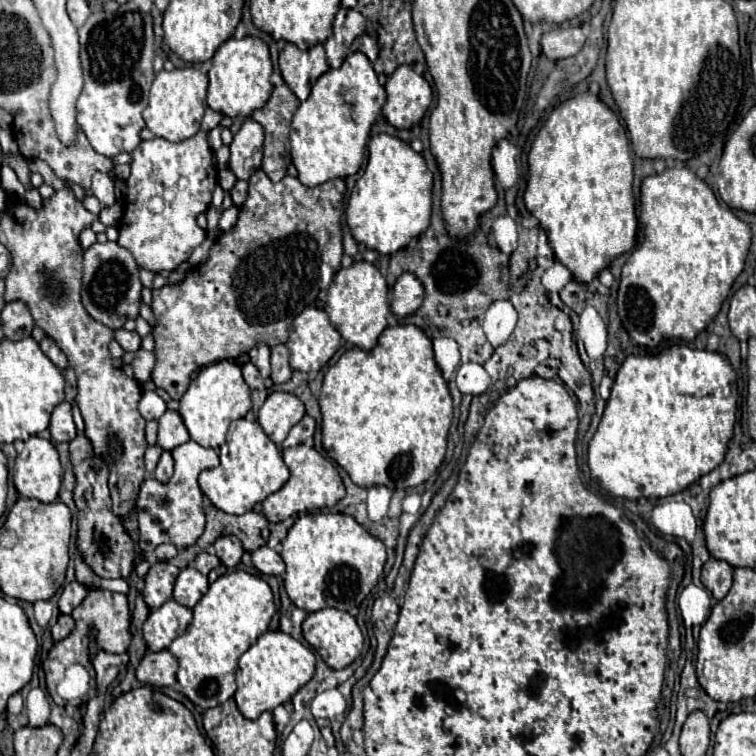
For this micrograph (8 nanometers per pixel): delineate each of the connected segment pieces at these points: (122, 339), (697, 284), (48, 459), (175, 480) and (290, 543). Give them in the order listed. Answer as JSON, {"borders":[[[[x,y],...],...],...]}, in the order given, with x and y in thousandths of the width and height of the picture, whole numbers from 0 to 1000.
{"borders":[[[[159,434],[151,442],[153,442],[153,452],[161,458],[164,466],[180,466],[185,460],[185,444],[180,439],[169,439]]],[[[907,220],[881,222],[876,230],[852,235],[847,257],[847,296],[852,302],[852,317],[836,331],[823,354],[815,394],[823,434],[836,452],[854,460],[870,460],[876,452],[889,450],[918,452],[918,447],[934,437],[939,423],[947,421],[971,370],[984,357],[984,344],[992,328],[992,299],[974,288],[968,278],[955,275],[931,238],[921,235]]],[[[50,577],[34,582],[32,595],[21,606],[16,638],[34,659],[61,667],[74,664],[82,638],[82,616],[71,587]]],[[[257,582],[238,587],[228,595],[230,603],[230,630],[214,640],[204,632],[193,632],[185,643],[180,677],[185,696],[185,725],[198,738],[204,725],[212,720],[230,720],[233,725],[254,722],[270,704],[270,675],[267,675],[267,648],[262,643],[262,627],[272,619],[288,616],[288,601],[280,593],[270,593]]],[[[458,680],[397,683],[370,725],[370,735],[378,746],[376,778],[384,794],[405,810],[442,802],[444,807],[458,807],[471,815],[474,802],[489,786],[511,746],[508,720]]]]}

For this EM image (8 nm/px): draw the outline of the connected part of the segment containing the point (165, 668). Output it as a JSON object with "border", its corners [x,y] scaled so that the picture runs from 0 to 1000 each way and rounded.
{"border":[[[222,860],[193,862],[185,881],[180,884],[180,897],[188,905],[204,907],[228,907],[233,902],[235,876]]]}

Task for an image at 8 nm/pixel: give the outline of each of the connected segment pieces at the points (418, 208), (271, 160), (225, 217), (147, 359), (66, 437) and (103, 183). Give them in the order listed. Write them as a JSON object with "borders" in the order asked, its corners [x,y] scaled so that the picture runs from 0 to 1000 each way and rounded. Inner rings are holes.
{"borders":[[[[513,177],[495,180],[487,190],[487,201],[481,233],[471,241],[458,272],[458,294],[471,320],[516,339],[569,299],[571,228],[553,201]]],[[[381,114],[362,116],[349,143],[339,146],[333,156],[349,169],[349,209],[347,225],[360,241],[370,241],[384,220],[384,161],[394,146],[397,132]]],[[[304,272],[302,278],[296,278],[296,280],[294,280],[291,296],[288,296],[291,307],[299,307],[299,304],[304,304],[304,302],[312,296],[312,291],[315,291],[315,272]]],[[[185,460],[185,463],[177,468],[177,476],[175,476],[177,500],[180,500],[185,508],[193,505],[193,503],[198,503],[198,492],[201,492],[201,487],[204,487],[204,479],[206,479],[204,468],[196,466],[196,463],[190,463],[190,460]]],[[[79,532],[66,553],[66,574],[71,585],[93,585],[101,577],[101,561],[95,553],[95,540],[90,532]]],[[[127,228],[122,233],[122,257],[132,265],[135,272],[148,272],[153,267],[153,257],[151,257],[151,241],[146,238],[143,230],[138,228]]]]}

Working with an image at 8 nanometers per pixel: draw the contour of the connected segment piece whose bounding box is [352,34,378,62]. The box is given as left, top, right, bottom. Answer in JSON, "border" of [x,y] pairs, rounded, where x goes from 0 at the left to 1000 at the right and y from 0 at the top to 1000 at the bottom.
{"border":[[[479,45],[476,50],[471,50],[471,53],[468,53],[468,58],[466,58],[466,63],[468,63],[468,66],[481,69],[492,82],[495,82],[495,79],[497,79],[497,74],[500,74],[500,58],[497,58],[497,53],[495,53],[495,50],[489,50],[487,45]]]}

